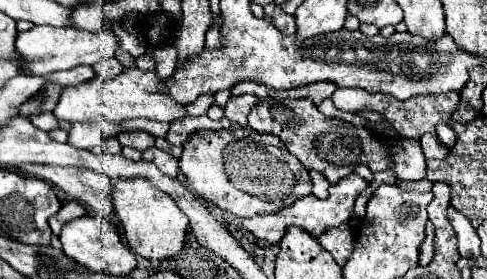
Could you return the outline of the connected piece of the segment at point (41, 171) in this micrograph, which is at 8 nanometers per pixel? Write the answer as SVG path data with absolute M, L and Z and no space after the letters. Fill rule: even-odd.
M22 164L20 168L24 174L32 178L52 182L70 198L92 208L96 216L110 216L114 212L112 182L104 174L98 174L88 168L60 168L50 164ZM108 182L110 182L110 194L108 194Z

